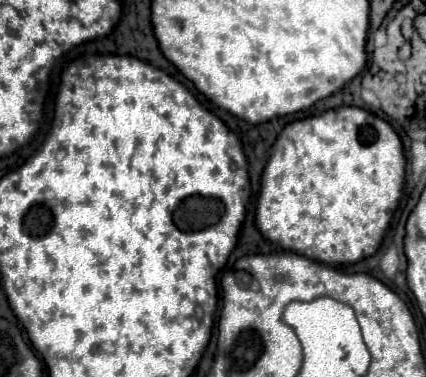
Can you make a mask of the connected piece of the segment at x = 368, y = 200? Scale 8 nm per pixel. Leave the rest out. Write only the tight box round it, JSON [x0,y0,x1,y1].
[255,106,405,264]

